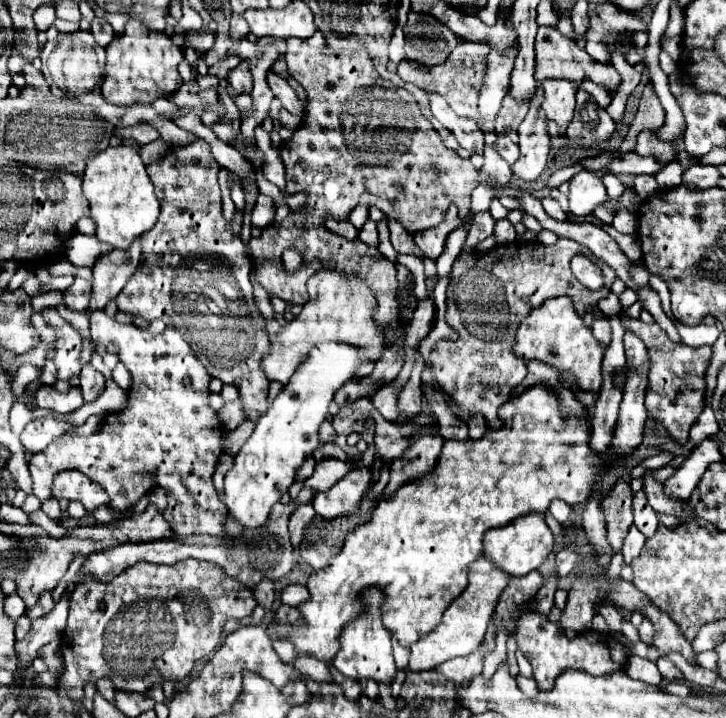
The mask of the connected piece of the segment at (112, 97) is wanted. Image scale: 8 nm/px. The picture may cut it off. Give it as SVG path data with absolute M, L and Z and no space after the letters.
M130 19L122 35L116 35L106 47L106 73L102 95L112 105L152 103L156 97L172 93L182 83L178 65L184 59L182 47L174 45L166 33L150 31L140 21Z

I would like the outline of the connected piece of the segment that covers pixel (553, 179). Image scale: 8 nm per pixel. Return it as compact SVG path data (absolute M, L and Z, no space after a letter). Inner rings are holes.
M574 164L568 167L564 167L551 174L548 179L547 185L550 188L559 188L563 182L569 181L574 175L582 171L590 170L586 169L586 167L582 167L582 165L580 164Z

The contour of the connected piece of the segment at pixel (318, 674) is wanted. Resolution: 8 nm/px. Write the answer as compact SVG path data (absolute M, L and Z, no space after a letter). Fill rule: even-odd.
M304 655L297 657L294 666L303 675L317 682L333 682L334 679L327 663L316 659L313 656Z

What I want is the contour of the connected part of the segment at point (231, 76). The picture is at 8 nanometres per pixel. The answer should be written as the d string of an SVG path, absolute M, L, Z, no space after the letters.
M242 59L238 67L228 71L228 83L234 89L234 93L250 93L252 91L252 73L250 73L248 59Z

